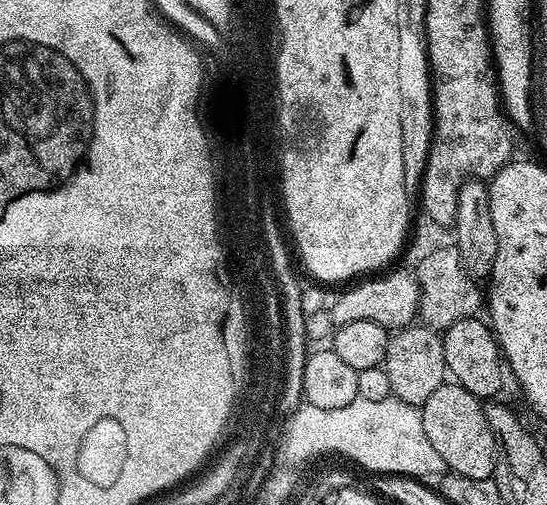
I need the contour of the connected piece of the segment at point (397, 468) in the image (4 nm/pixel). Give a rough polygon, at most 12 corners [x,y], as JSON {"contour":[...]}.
{"contour":[[393,397],[302,401],[293,459],[343,455],[370,473],[447,470],[421,410]]}

